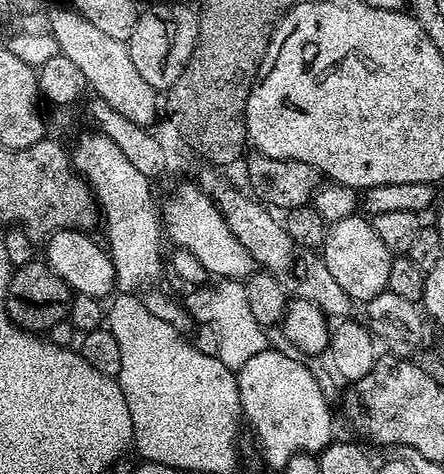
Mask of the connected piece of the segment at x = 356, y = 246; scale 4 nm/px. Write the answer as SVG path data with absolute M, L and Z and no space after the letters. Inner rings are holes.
M355 214L329 225L320 255L332 278L336 278L337 284L349 294L351 301L365 302L387 291L392 254L376 235L376 230L372 230L370 220L365 215Z

